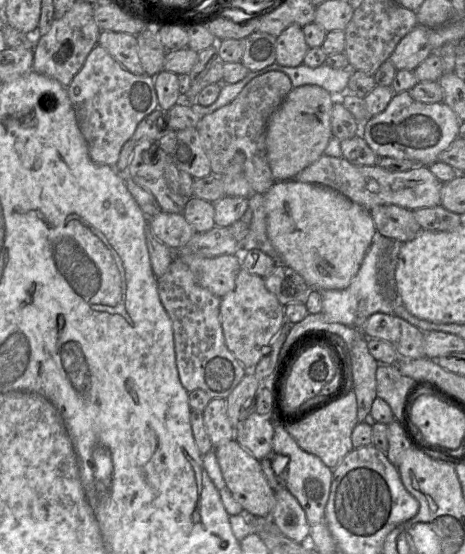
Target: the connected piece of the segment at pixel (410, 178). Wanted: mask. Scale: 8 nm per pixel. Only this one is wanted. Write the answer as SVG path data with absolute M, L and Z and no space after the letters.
M323 154L293 179L331 188L368 211L380 205L396 205L411 211L441 205L440 192L443 183L431 173L428 166L395 172L377 165L354 165L343 157Z

